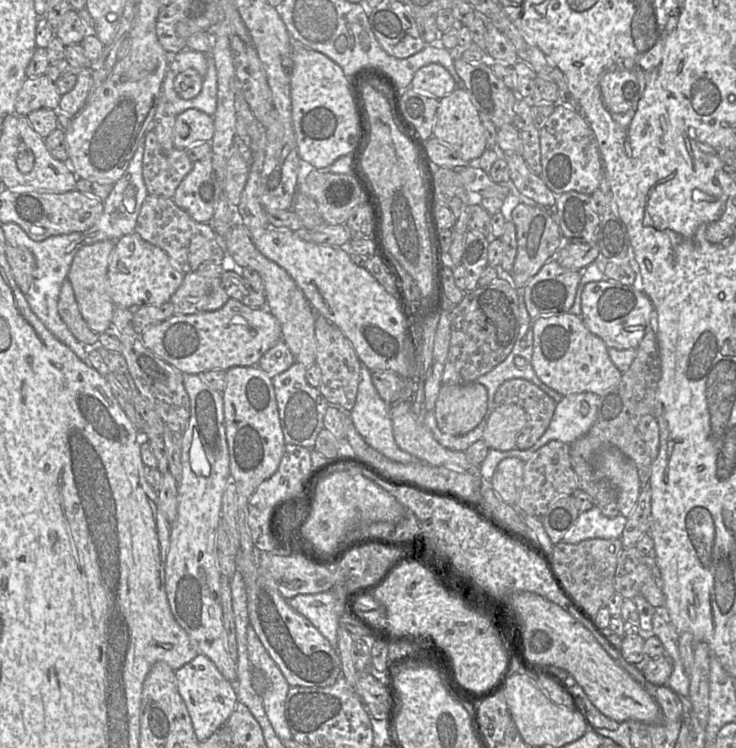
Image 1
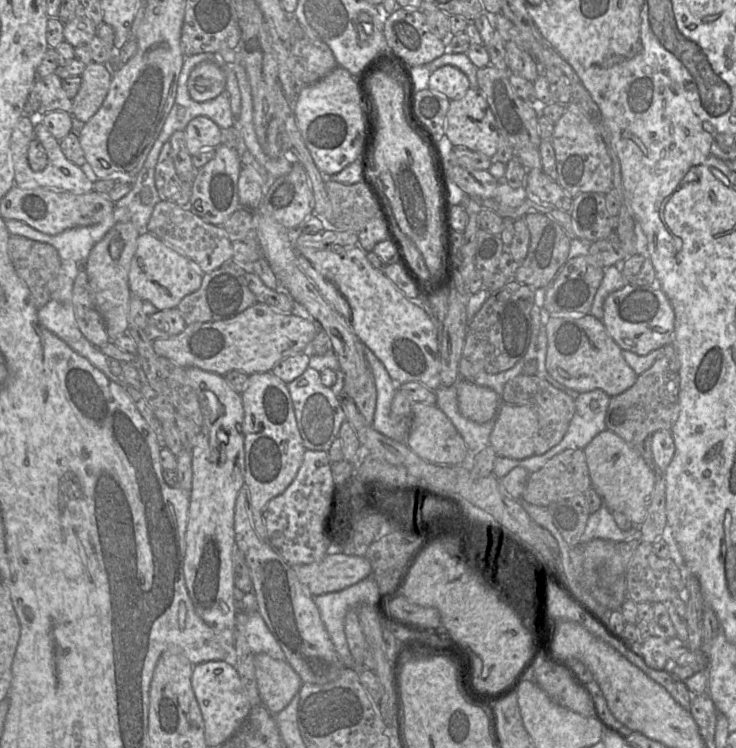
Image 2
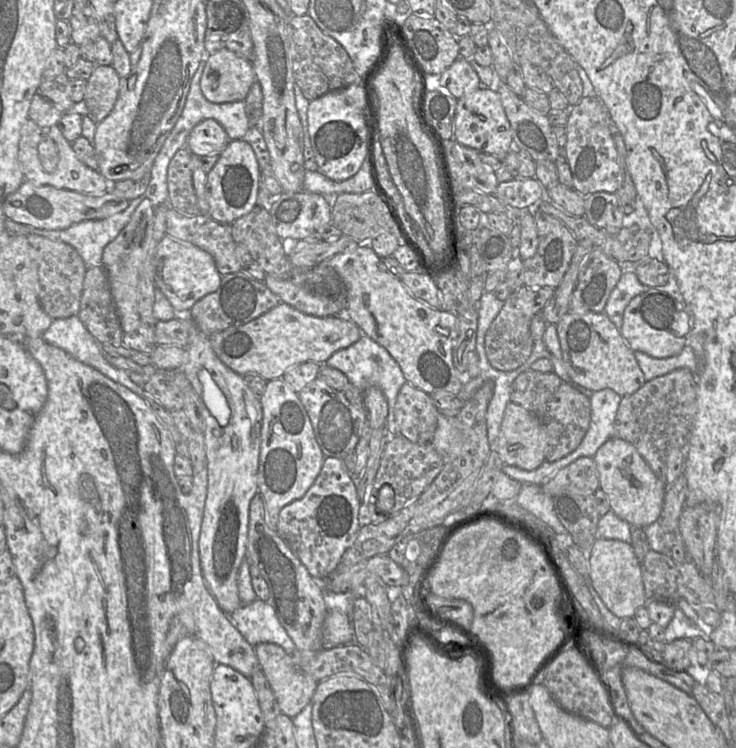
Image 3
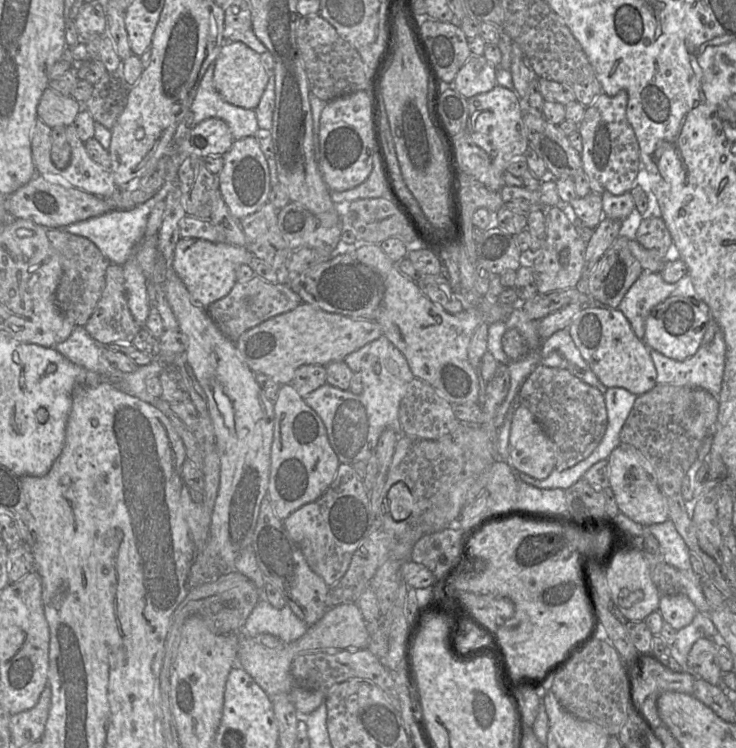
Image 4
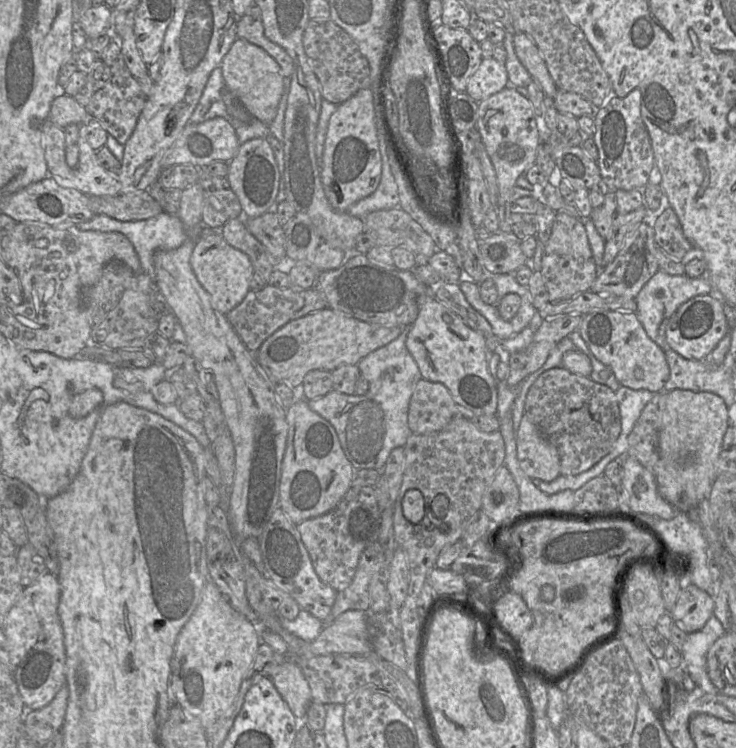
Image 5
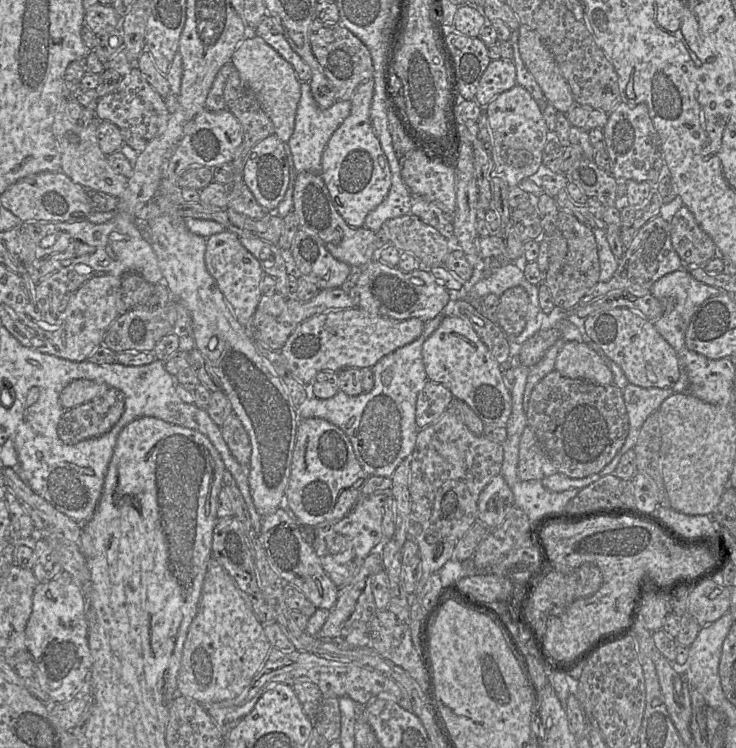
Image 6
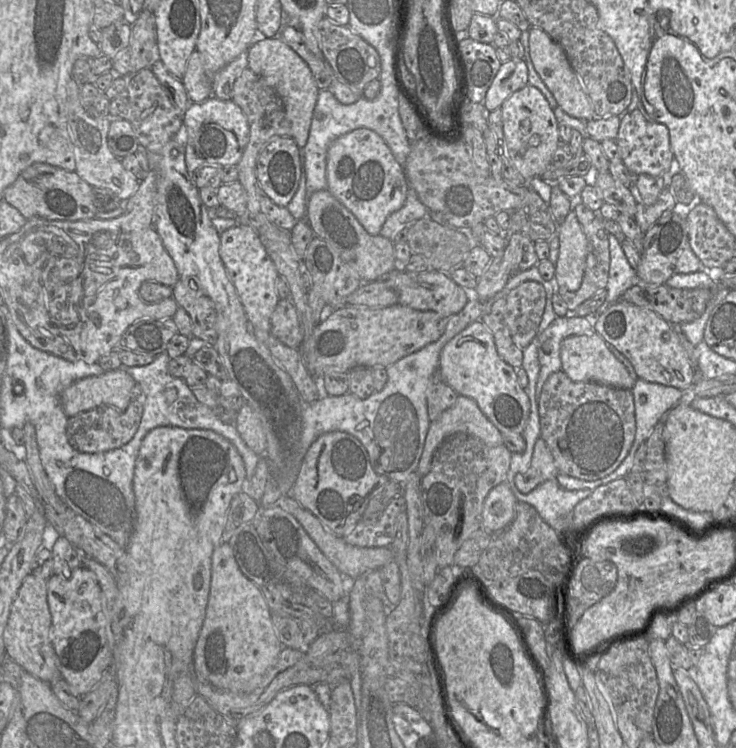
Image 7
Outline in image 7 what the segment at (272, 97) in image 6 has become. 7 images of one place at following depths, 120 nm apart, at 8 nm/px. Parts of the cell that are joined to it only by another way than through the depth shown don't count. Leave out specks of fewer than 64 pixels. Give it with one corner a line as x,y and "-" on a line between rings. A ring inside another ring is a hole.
265,38
247,49
248,69
261,77
281,98
291,127
291,138
299,148
307,142
319,89
306,62
281,38

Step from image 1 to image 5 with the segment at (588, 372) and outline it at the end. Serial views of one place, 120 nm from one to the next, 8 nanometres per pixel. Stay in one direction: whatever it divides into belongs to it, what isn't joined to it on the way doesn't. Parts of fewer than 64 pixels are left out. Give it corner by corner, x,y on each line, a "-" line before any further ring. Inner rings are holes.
593,311
582,317
577,331
593,356
612,370
621,386
654,393
664,391
670,375
665,353
650,339
635,313

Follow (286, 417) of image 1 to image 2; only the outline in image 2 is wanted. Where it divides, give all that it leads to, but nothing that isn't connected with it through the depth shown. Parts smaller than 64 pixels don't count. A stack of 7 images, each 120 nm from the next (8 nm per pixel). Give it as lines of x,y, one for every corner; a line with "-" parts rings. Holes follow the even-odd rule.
333,351
324,355
310,356
309,367
299,377
289,382
287,388
303,445
307,450
328,452
332,443
339,437
341,426
347,418
340,398
321,382
320,371
324,369
340,370
338,357

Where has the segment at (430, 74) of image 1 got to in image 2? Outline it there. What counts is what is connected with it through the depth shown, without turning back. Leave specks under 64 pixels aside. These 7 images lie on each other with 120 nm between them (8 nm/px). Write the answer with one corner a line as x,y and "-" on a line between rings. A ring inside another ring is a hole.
445,65
431,74
428,88
454,100
460,99
466,94
470,88
470,81
457,67

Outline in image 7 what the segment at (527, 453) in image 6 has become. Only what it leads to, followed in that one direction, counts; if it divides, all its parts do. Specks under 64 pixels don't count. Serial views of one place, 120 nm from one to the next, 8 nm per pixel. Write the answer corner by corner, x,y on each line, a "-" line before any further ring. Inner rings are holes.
540,437
534,444
529,468
524,473
515,476
515,487
522,494
527,494
539,484
554,479
558,469
544,440

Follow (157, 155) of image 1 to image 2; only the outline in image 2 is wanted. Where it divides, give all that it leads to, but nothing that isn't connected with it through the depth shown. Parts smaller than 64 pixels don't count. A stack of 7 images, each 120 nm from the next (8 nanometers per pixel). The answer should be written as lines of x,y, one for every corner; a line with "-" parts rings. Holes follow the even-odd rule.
183,131
177,132
171,144
163,145
155,167
155,185
161,200
186,207
191,197
191,183
181,179
174,160
179,152
187,151

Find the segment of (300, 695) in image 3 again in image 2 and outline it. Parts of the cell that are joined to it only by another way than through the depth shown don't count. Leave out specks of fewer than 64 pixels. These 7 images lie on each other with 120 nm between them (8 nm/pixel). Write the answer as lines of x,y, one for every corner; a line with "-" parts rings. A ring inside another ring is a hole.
264,653
256,654
254,669
260,700
271,714
287,707
303,685
286,660
276,660

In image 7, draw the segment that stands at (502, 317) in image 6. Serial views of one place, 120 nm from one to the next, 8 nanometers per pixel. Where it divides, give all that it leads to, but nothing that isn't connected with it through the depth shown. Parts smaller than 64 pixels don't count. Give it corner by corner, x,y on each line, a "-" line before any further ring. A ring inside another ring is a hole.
533,281
521,283
506,296
504,324
513,342
525,349
537,336
546,306
543,285

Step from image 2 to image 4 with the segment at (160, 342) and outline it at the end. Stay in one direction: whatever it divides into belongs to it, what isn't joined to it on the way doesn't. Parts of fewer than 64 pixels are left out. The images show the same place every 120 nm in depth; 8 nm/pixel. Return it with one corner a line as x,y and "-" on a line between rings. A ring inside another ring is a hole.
302,303
295,309
246,331
236,341
235,346
251,371
265,374
279,385
287,385
299,367
325,367
333,362
342,362
347,355
381,336
383,330
376,321
352,319

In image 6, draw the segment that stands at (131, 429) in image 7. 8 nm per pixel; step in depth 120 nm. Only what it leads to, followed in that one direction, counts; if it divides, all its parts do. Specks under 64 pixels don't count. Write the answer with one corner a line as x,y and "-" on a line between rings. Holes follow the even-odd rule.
110,388
95,400
65,410
57,427
59,437
73,445
102,436
117,424
124,410
124,394

